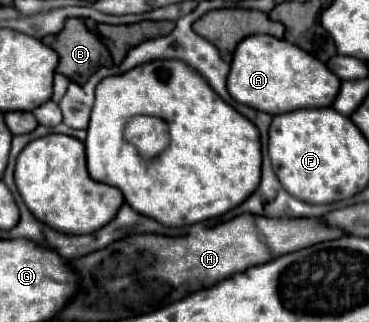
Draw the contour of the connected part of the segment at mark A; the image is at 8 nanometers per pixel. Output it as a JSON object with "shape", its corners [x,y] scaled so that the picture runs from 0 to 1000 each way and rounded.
{"shape":[[[688,109],[645,134],[612,270],[634,314],[726,357],[759,357],[802,339],[894,332],[916,295],[921,258],[927,252],[894,227],[873,189],[813,146],[732,109]]]}

